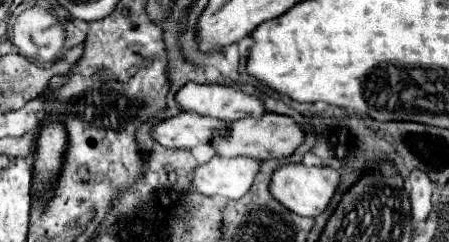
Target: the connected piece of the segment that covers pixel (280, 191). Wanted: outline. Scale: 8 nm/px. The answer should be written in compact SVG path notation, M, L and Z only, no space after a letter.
M289 163L273 173L269 189L271 189L271 195L293 213L301 217L317 217L331 203L339 181L341 181L339 173L331 167L321 169L321 167L305 167L303 163Z

